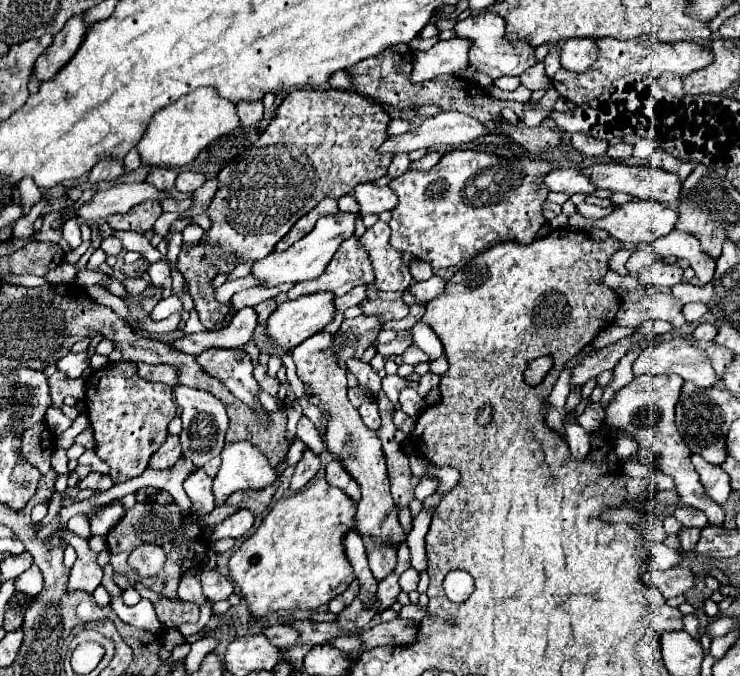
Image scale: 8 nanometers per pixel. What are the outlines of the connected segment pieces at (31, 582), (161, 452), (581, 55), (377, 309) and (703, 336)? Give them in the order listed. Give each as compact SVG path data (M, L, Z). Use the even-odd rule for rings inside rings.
M33 564L29 570L25 570L25 572L17 578L15 588L17 588L19 592L29 594L29 596L39 594L39 592L43 590L43 576L41 576L41 572L39 572L39 566Z
M167 436L167 440L163 442L163 446L151 456L149 466L151 466L151 468L169 468L169 466L173 466L179 458L181 458L179 436Z
M571 38L561 48L561 66L571 72L587 72L599 58L599 48L591 38Z
M381 292L377 300L363 302L363 314L379 316L383 322L387 320L401 320L409 314L409 304L403 302L401 292Z
M699 324L693 330L693 336L699 340L713 340L715 334L717 334L717 326L713 326L713 324Z

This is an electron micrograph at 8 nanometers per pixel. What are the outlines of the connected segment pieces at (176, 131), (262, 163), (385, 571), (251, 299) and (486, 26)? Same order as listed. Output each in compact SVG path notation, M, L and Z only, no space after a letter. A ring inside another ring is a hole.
M199 88L197 92L191 92L175 104L169 104L167 108L159 110L151 118L147 134L137 144L137 152L141 156L141 162L147 166L181 168L191 164L201 154L201 150L207 148L213 140L237 128L237 124L239 118L235 114L235 104L215 96L215 90L211 88Z
M291 92L261 138L219 172L221 186L205 210L211 220L205 242L243 262L265 258L291 226L323 198L341 198L357 184L387 174L393 156L377 152L387 140L387 126L389 116L381 104L357 92Z
M365 540L363 544L369 556L369 566L371 566L373 576L377 580L383 580L385 576L389 576L397 564L397 552L393 548L375 548L371 540Z
M281 284L277 288L249 288L249 290L243 290L243 292L237 292L233 298L231 298L231 310L241 310L245 306L257 306L259 302L263 300L269 300L273 296L277 296L279 292L287 292L291 288L291 284Z
M479 14L479 16L469 16L455 26L457 36L471 40L471 52L469 52L469 64L475 66L479 72L491 76L493 80L501 76L519 76L525 72L529 66L535 64L533 58L533 48L527 42L507 42L503 38L505 34L505 20L499 14Z

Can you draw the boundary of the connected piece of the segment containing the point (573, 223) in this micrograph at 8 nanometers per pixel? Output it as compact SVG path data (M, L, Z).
M631 200L627 204L617 206L607 218L603 220L589 220L583 218L581 214L575 214L573 218L569 218L569 228L573 230L589 230L591 226L597 226L601 230L607 230L611 236L615 236L621 242L633 242L633 244L653 244L659 236L669 234L675 228L677 222L677 212L673 208L669 208L667 204L661 202L653 202L653 200Z

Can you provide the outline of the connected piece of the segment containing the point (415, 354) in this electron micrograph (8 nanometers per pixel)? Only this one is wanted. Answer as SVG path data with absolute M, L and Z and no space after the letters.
M411 344L405 352L403 352L403 362L405 364L411 364L411 366L417 366L417 364L421 364L421 362L427 362L429 358L427 358L427 354L425 352L421 352L415 344Z

